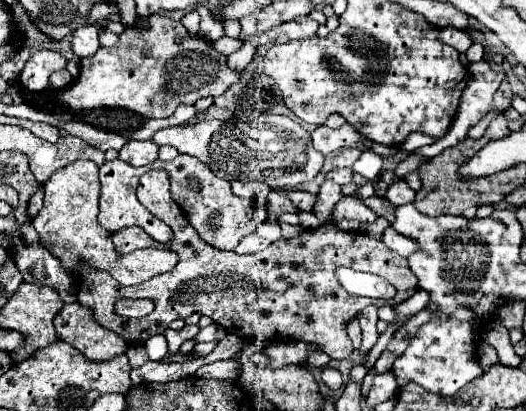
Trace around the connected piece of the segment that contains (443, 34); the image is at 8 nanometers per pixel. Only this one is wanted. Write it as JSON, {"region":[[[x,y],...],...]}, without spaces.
{"region":[[[442,29],[440,31],[440,41],[444,41],[446,45],[454,47],[460,53],[466,53],[468,47],[472,45],[470,35],[466,31],[462,31],[462,29]]]}

